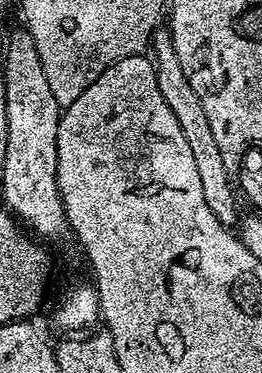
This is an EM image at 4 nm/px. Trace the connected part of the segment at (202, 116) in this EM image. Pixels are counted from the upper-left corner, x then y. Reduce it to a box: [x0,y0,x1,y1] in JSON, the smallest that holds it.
[150,31,232,222]

